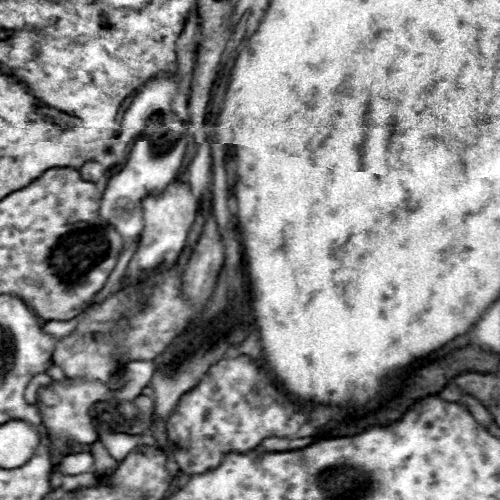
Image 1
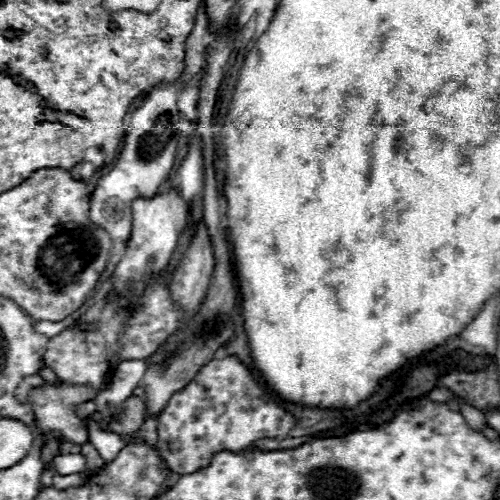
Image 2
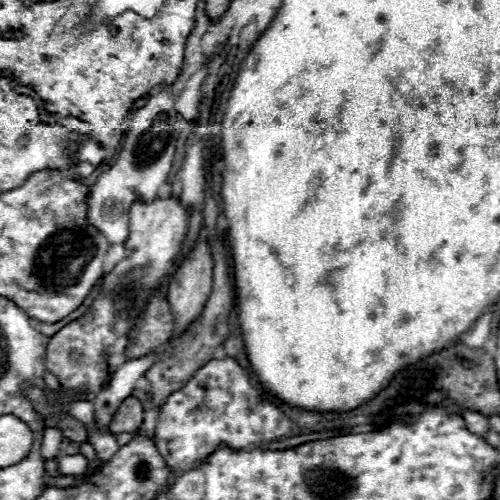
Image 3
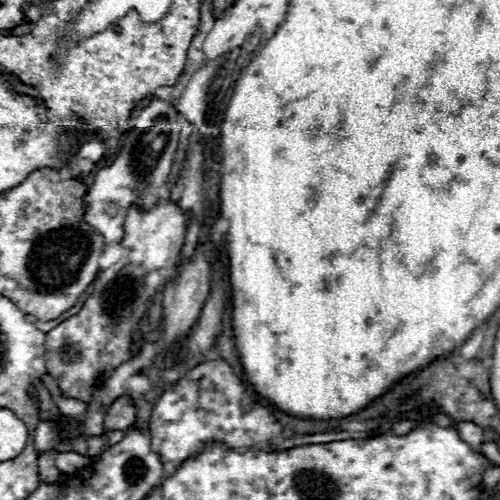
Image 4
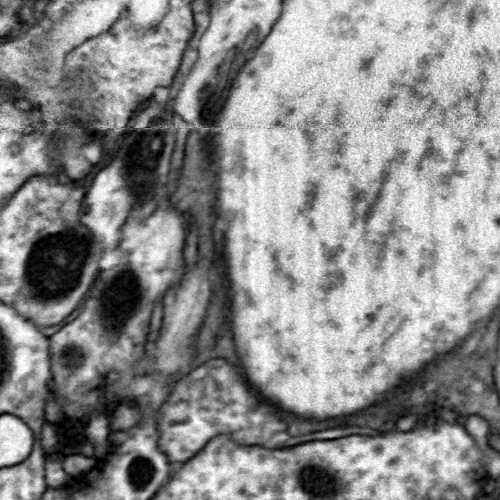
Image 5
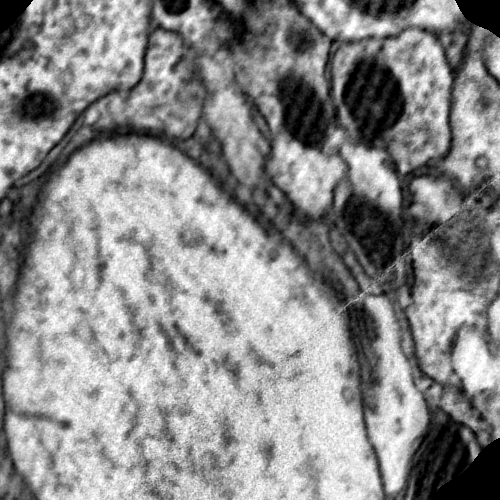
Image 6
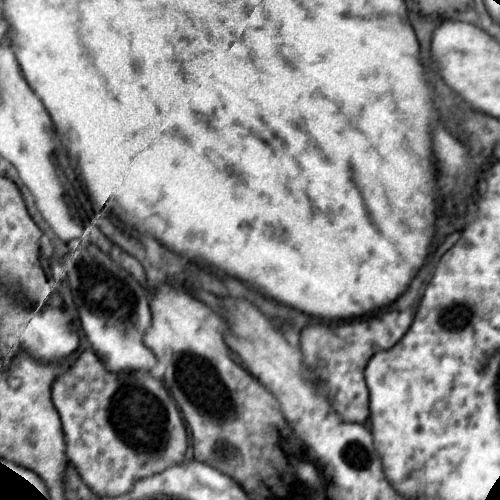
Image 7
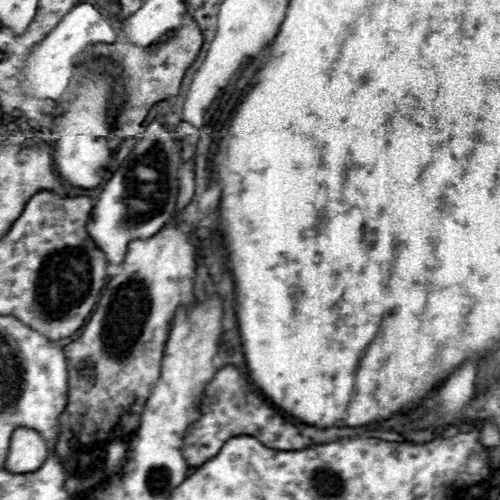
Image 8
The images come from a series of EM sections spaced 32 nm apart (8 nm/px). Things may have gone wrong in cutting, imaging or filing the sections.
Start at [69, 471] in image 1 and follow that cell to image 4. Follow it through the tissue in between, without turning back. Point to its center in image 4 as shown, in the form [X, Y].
[68, 462]

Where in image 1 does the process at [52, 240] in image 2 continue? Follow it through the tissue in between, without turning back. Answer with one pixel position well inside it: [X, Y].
[47, 243]

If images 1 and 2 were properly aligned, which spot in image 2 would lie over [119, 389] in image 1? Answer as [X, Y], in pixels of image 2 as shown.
[110, 389]

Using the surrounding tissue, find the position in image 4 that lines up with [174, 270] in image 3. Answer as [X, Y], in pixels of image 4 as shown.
[172, 270]

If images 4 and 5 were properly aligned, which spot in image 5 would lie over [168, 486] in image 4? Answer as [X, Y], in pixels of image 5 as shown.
[175, 486]

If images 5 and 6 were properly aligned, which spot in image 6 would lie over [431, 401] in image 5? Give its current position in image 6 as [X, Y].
[0, 243]

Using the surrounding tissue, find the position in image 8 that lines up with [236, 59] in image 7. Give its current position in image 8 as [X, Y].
[415, 155]

